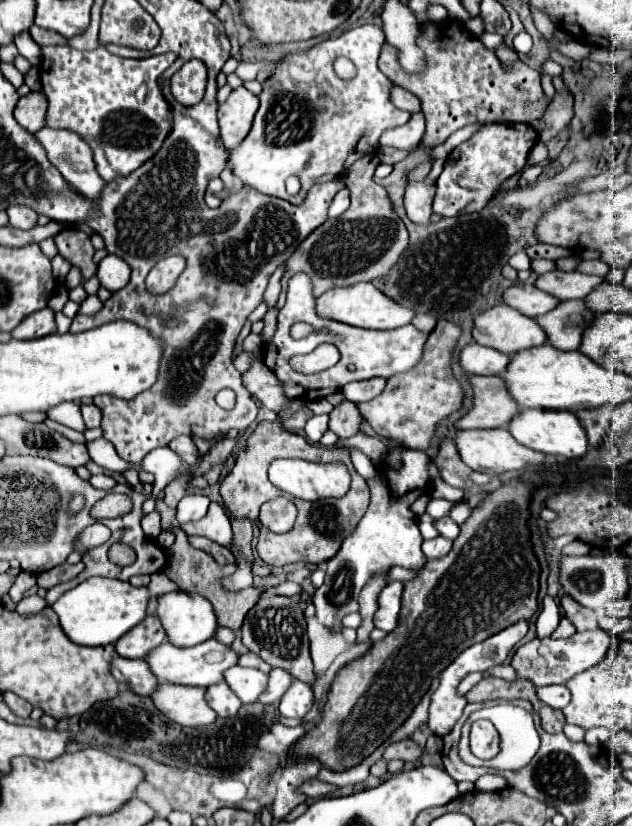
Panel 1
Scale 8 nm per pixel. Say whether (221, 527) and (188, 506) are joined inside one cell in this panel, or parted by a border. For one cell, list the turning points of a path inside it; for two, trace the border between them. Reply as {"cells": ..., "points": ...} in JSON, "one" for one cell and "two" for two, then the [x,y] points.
{"cells":"two","points":[[181,525],[191,521],[198,521],[199,519],[203,519],[203,517],[207,515],[210,504],[212,503]]}

